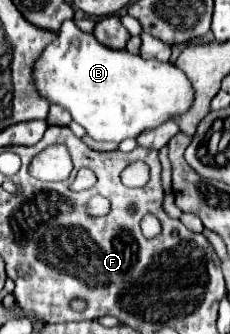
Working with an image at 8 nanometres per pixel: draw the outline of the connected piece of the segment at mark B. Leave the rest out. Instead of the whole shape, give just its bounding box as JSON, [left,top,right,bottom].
[32,21,192,143]

